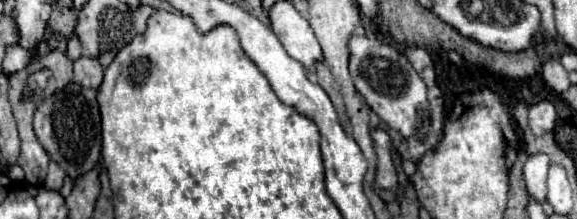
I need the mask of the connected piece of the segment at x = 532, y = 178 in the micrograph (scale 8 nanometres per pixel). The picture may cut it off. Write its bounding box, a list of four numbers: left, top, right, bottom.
[525,155,549,203]

